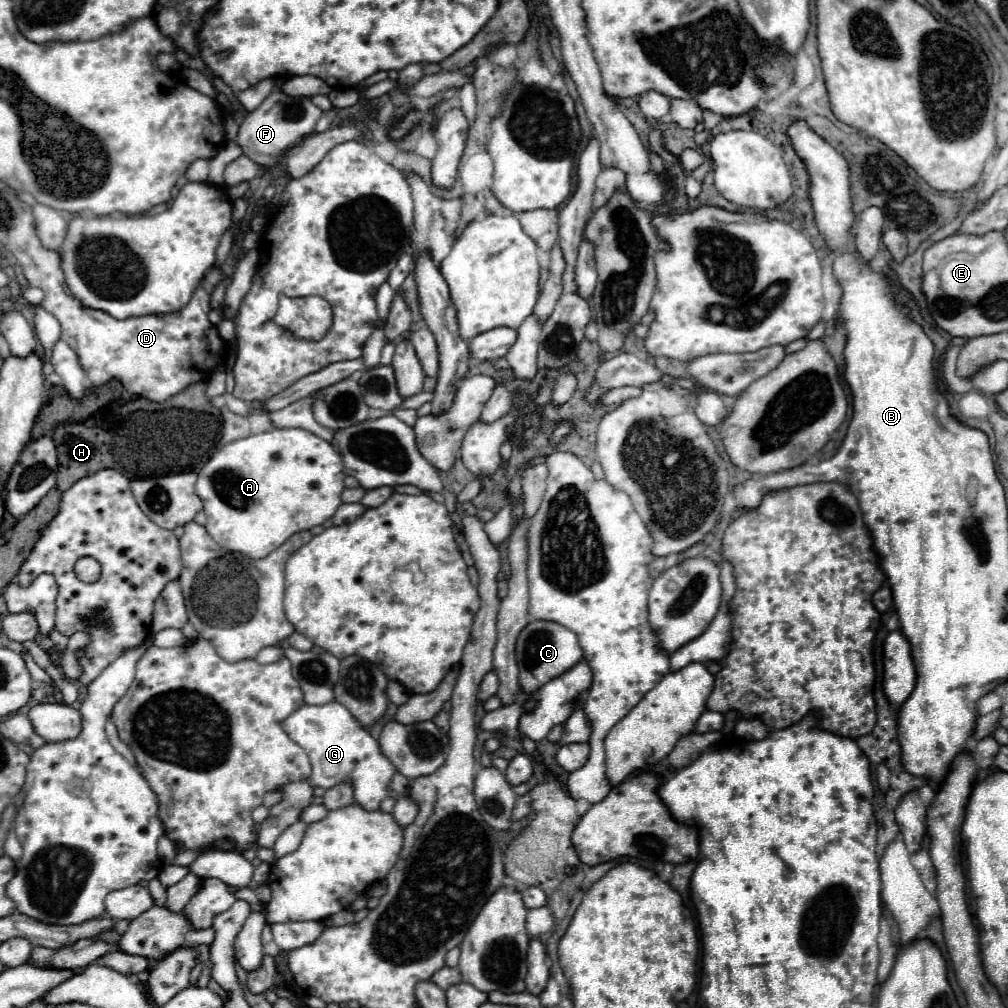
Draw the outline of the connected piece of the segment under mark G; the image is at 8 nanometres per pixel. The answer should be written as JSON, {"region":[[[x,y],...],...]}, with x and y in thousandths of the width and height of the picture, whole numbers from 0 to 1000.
{"region":[[[333,695],[323,699],[300,699],[280,715],[280,723],[306,747],[310,757],[310,779],[327,783],[345,773],[351,777],[351,795],[365,805],[375,803],[383,789],[391,789],[385,779],[393,763],[389,763],[389,757],[379,749],[375,737],[345,703],[341,703],[341,699]]]}

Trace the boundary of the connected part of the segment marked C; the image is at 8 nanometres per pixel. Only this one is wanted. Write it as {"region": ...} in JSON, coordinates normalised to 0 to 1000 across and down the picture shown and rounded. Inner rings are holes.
{"region":[[[528,616],[524,618],[512,636],[512,656],[516,664],[516,682],[520,688],[528,688],[542,680],[546,674],[567,664],[579,652],[571,628],[550,618],[550,616]]]}

